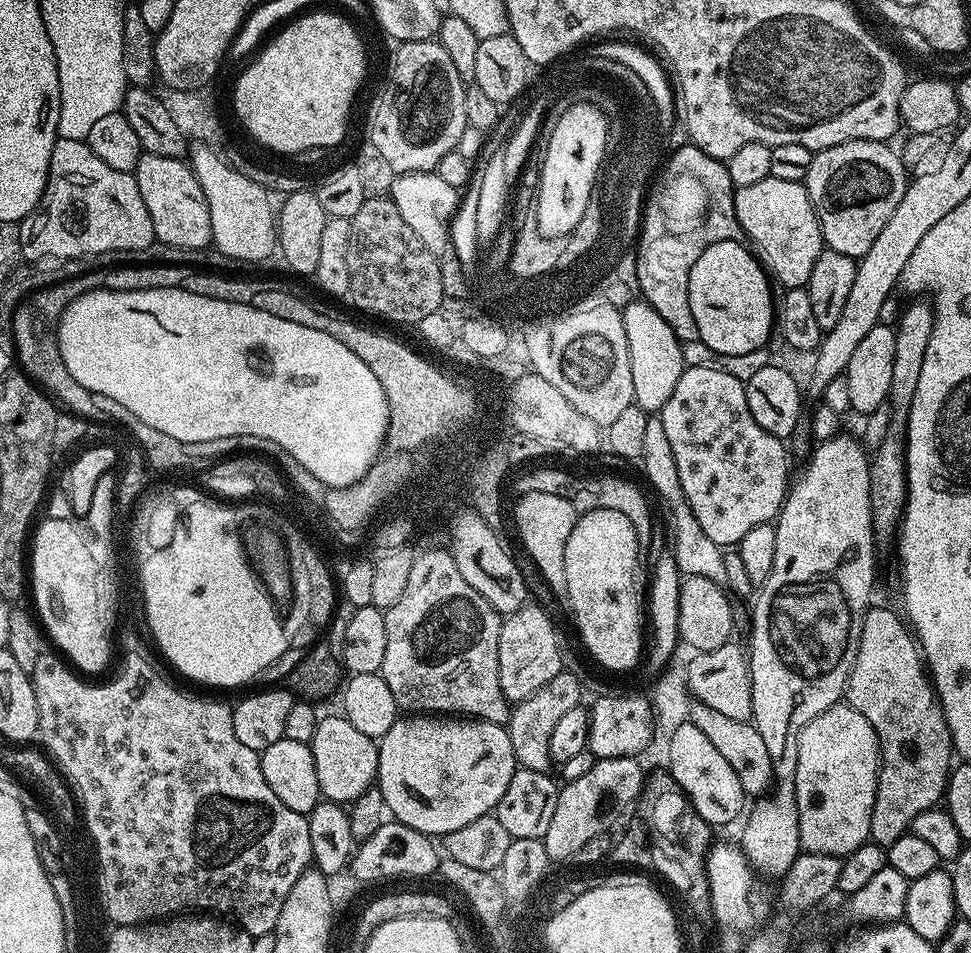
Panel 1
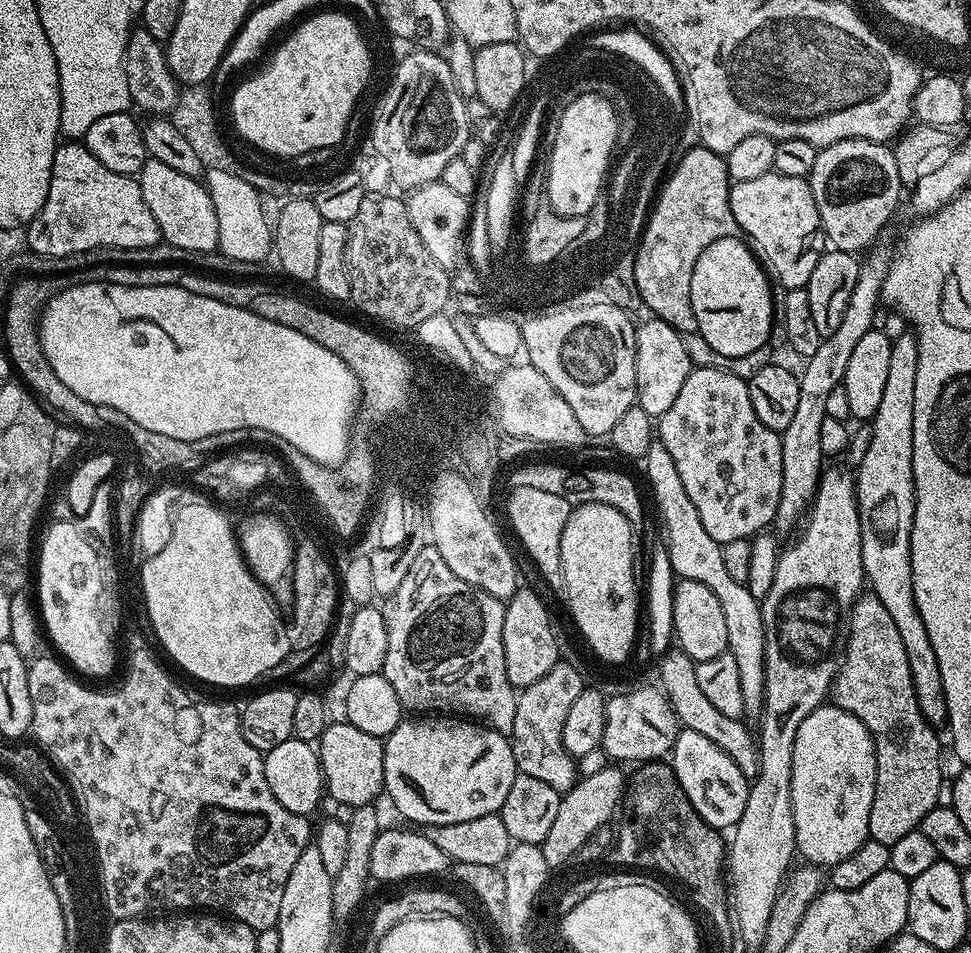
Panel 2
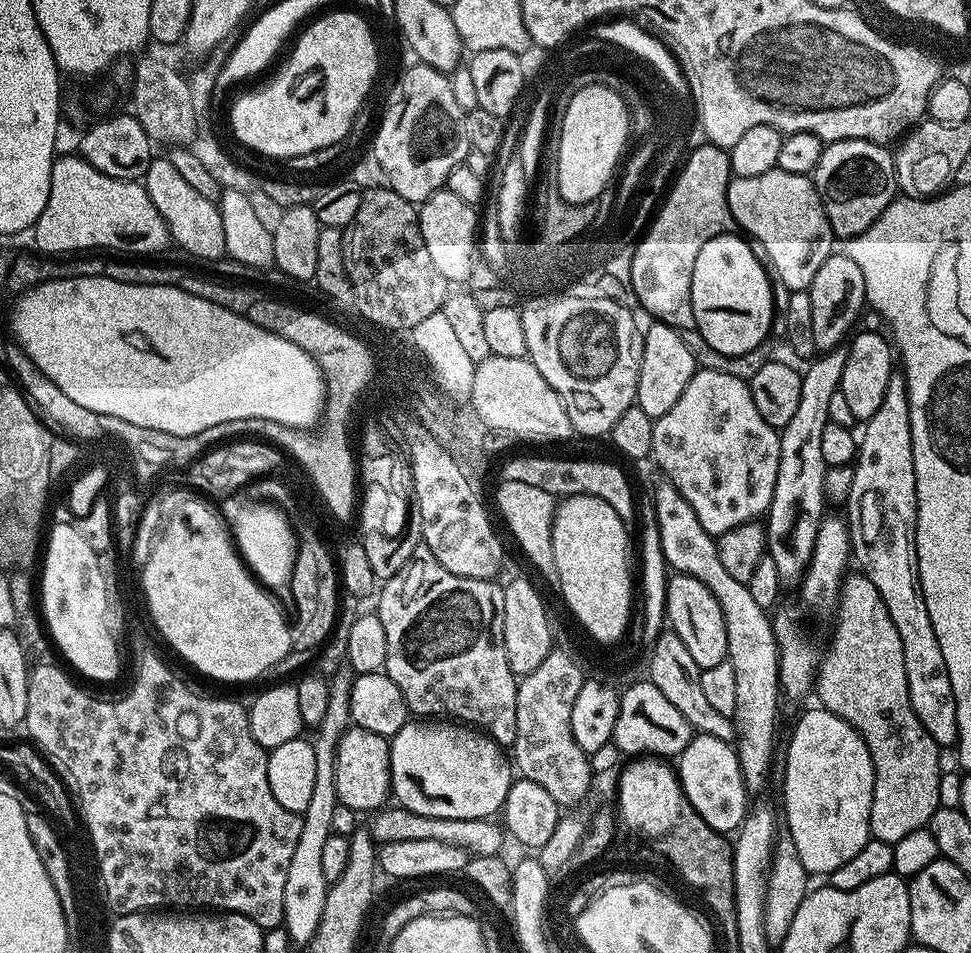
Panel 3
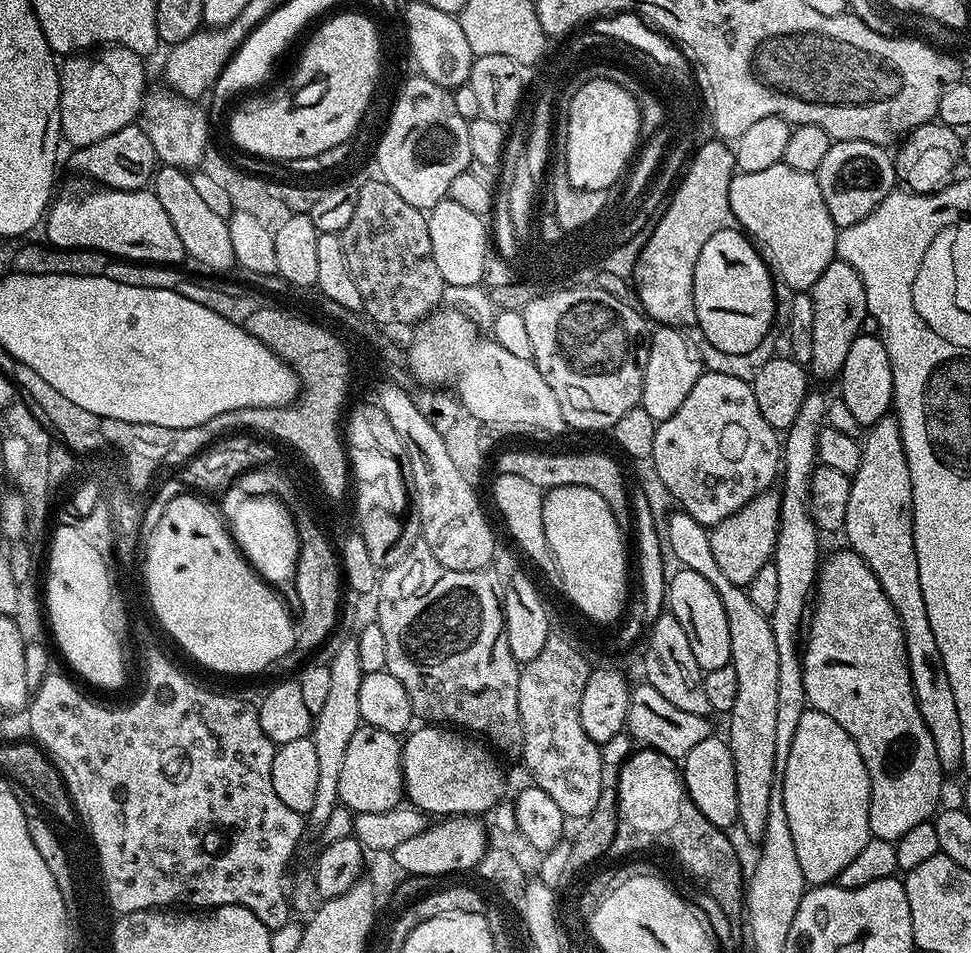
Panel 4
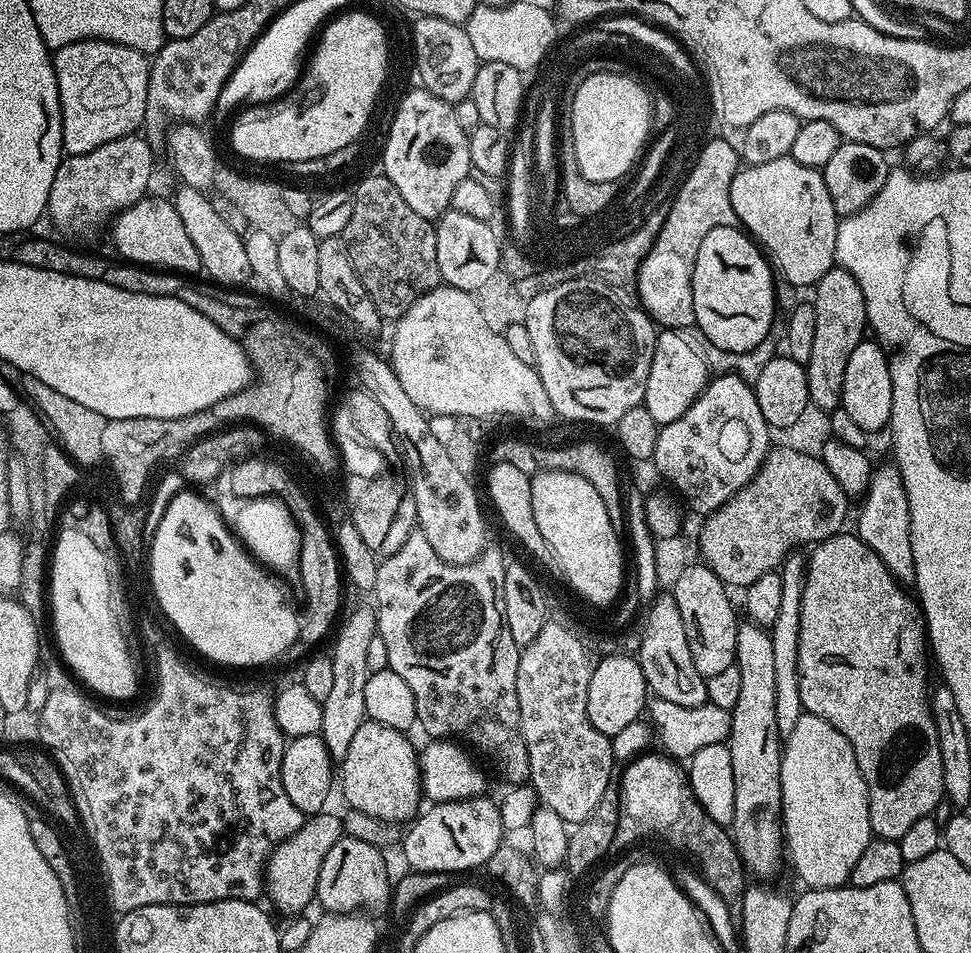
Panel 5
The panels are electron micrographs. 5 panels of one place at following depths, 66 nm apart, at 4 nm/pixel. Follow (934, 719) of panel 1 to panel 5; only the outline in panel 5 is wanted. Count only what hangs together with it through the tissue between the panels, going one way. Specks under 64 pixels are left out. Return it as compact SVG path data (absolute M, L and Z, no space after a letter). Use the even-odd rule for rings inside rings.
M855 534L831 536L819 541L812 550L813 552L807 553L806 556L802 608L798 626L798 662L796 663L798 666L798 694L802 694L802 706L807 715L817 716L830 722L830 726L834 726L834 730L838 730L838 734L842 734L842 738L846 738L846 742L850 742L850 746L854 750L854 758L858 762L858 770L868 783L868 809L870 810L873 837L881 840L900 841L902 834L906 834L906 830L910 830L910 826L914 826L914 822L918 822L918 818L933 815L937 811L935 808L939 806L940 800L942 804L945 799L944 783L942 782L942 754L938 750L938 730L934 726L930 703L929 657L926 655L926 629L922 613L917 601L911 595L908 597L904 593L907 591L902 587L900 581L893 578L890 570L882 562L882 558L878 558L878 554L874 554L874 550L870 550L870 546L866 546L866 542L862 542L859 536Z

